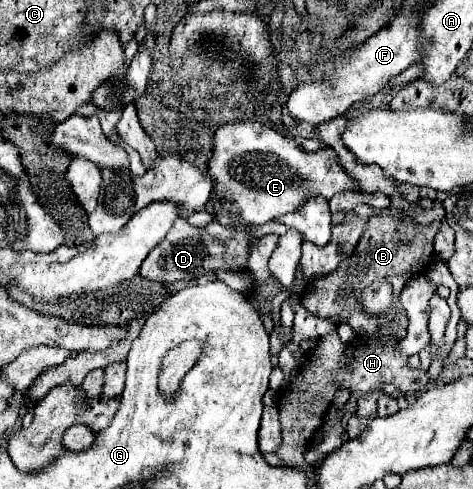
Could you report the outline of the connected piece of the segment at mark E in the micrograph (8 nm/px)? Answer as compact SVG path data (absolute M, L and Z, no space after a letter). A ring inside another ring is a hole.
M234 122L220 126L214 134L214 154L208 162L208 172L216 190L216 218L224 226L232 222L266 224L280 214L292 212L316 194L330 200L334 194L358 188L356 180L342 172L332 148L304 152L296 142L262 122ZM222 200L234 202L234 218L220 214Z

